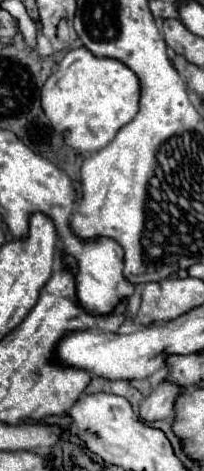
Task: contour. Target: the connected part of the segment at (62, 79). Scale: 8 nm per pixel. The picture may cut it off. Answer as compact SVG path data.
M72 49L64 55L58 71L52 73L40 93L42 109L52 127L64 135L64 141L82 153L94 153L106 147L118 129L138 113L140 85L138 77L116 59L94 57L88 49Z

